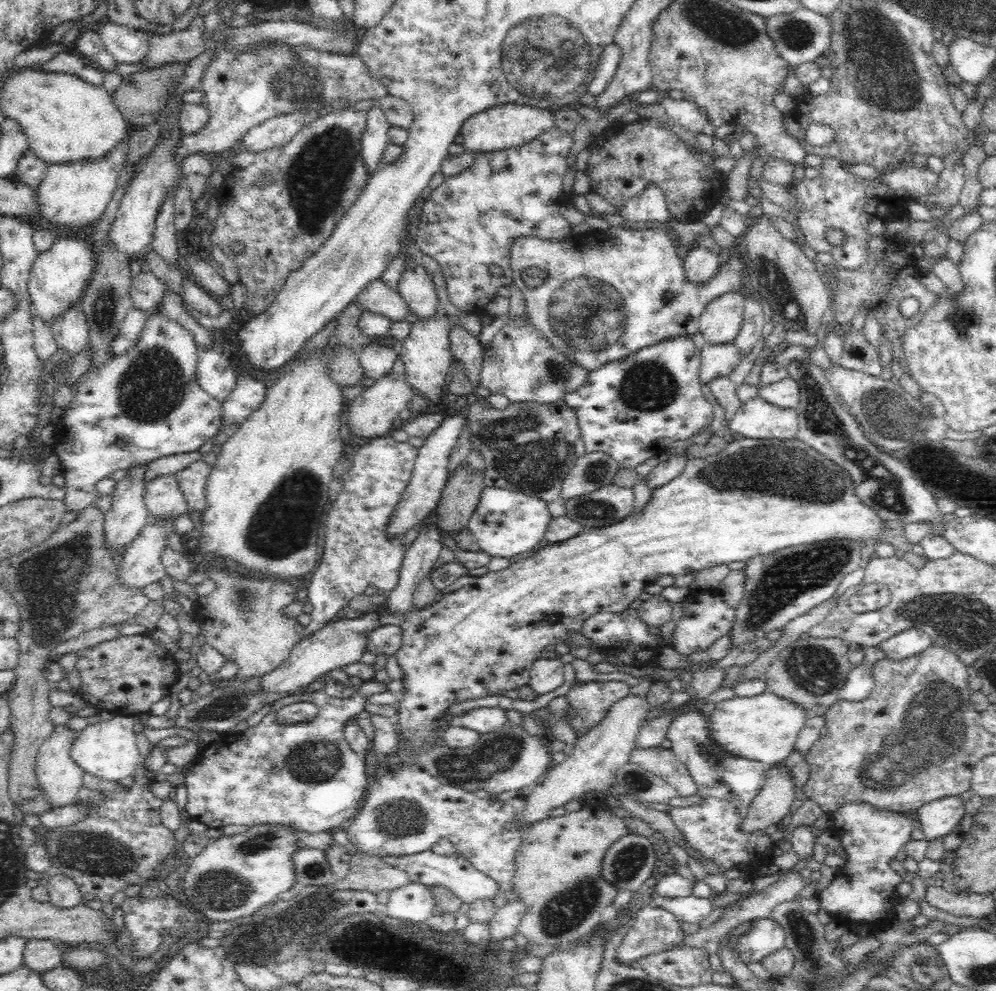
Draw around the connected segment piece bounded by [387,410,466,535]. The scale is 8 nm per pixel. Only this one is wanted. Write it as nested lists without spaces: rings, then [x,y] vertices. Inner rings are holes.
[[[462,410],[459,414],[444,417],[444,420],[440,422],[440,426],[428,438],[423,440],[423,446],[419,448],[410,482],[390,517],[387,528],[390,535],[405,535],[406,530],[410,530],[416,522],[424,520],[435,510],[448,478],[447,466],[450,453],[465,426],[466,414]]]

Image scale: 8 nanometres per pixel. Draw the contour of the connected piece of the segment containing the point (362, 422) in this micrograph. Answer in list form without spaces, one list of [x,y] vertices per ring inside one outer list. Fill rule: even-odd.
[[[386,372],[384,376],[376,379],[373,386],[364,389],[360,396],[351,401],[347,415],[349,432],[360,438],[388,436],[393,430],[392,421],[408,407],[408,403],[414,395],[414,389],[408,384],[404,373]]]

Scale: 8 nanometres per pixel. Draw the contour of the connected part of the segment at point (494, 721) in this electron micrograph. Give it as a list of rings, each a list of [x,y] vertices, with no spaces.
[[[479,707],[470,709],[457,719],[457,723],[482,734],[498,732],[509,720],[506,710],[498,707]]]

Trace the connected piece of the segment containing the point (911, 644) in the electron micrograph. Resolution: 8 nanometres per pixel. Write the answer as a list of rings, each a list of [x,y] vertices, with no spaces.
[[[906,628],[906,630],[890,636],[879,646],[886,652],[886,656],[890,660],[904,660],[912,654],[926,650],[930,644],[933,642],[925,632],[921,632],[919,628]]]

